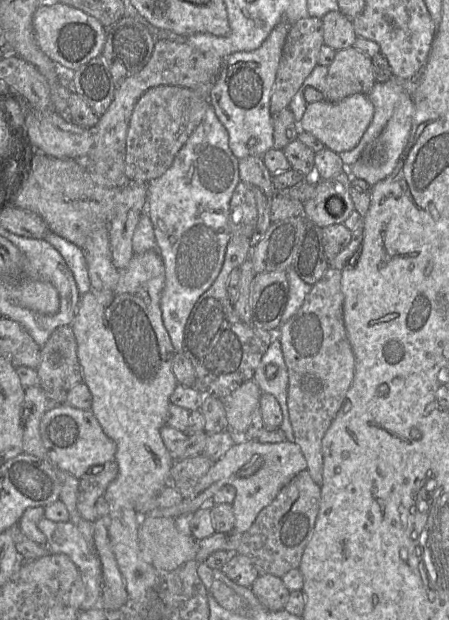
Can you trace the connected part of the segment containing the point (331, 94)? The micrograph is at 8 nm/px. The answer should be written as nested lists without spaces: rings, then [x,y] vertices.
[[[352,46],[335,52],[321,93],[324,100],[337,102],[357,93],[368,94],[375,82],[371,58]]]

